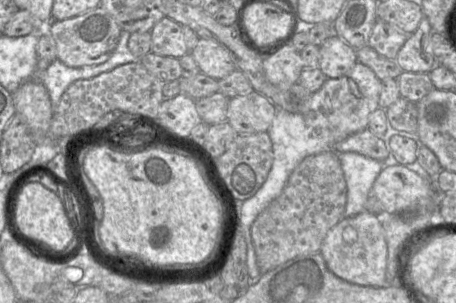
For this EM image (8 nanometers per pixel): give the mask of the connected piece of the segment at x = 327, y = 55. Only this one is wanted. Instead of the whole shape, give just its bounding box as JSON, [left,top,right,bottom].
[319,34,356,78]

